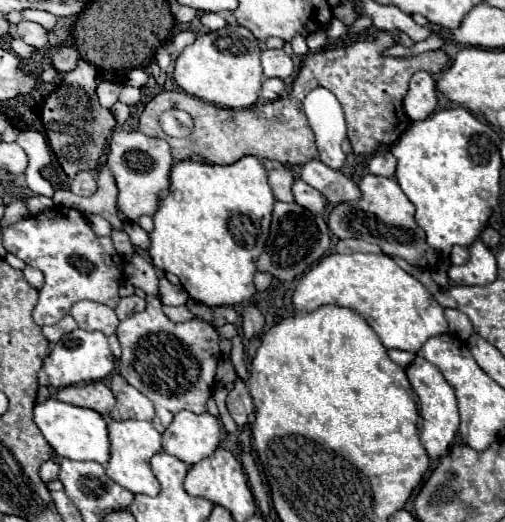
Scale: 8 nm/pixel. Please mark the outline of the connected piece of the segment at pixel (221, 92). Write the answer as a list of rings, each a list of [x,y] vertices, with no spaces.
[[[228,24],[216,32],[198,36],[176,60],[174,80],[178,86],[206,102],[212,102],[222,108],[248,108],[260,96],[260,86],[264,82],[260,66],[260,46],[256,36],[240,26]]]

